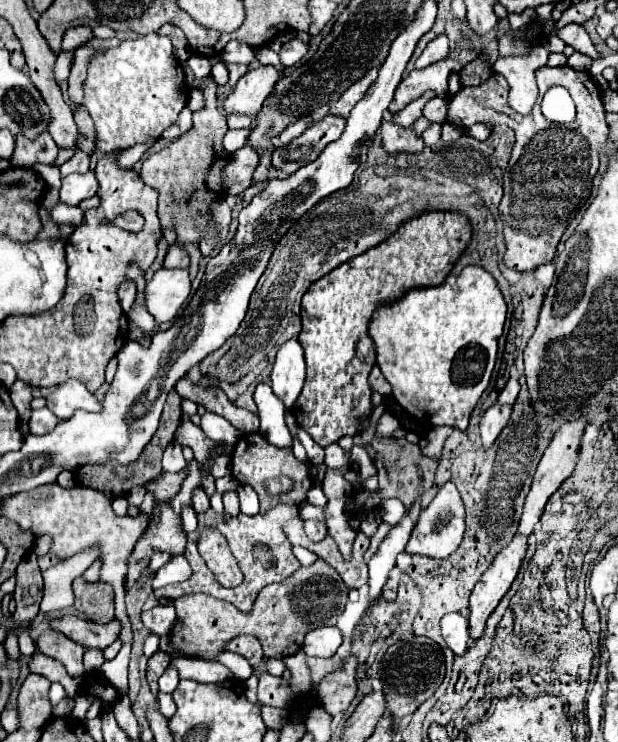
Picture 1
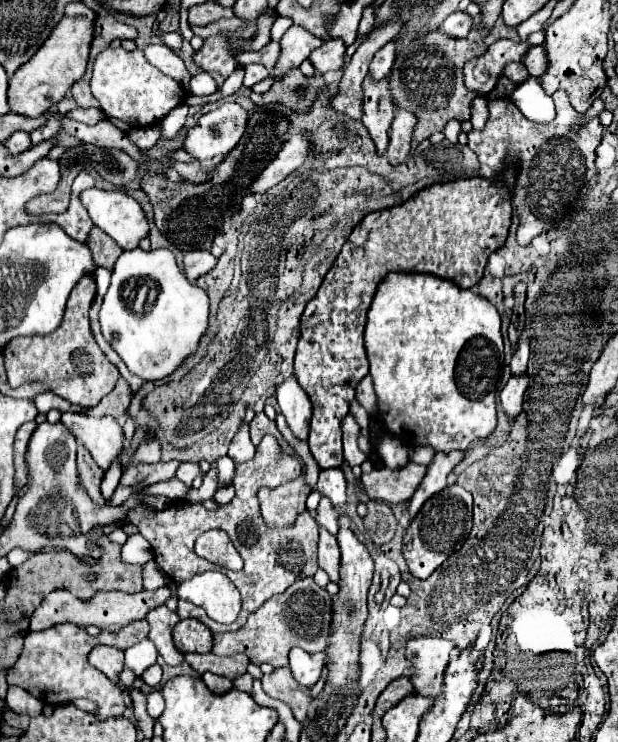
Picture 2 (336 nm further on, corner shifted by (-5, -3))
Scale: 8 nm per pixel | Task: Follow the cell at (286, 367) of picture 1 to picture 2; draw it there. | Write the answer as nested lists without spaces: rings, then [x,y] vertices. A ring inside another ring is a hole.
[[[288,377],[278,389],[276,399],[282,415],[286,417],[286,423],[294,437],[306,441],[310,431],[310,419],[312,419],[312,407],[306,399],[306,393],[302,387],[298,387],[298,381],[294,377]]]

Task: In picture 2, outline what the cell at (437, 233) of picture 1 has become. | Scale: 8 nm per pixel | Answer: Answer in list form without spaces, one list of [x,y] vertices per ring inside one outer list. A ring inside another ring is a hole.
[[[506,167],[502,177],[488,181],[482,177],[470,177],[450,183],[436,183],[430,187],[424,187],[414,197],[410,197],[402,205],[394,205],[382,211],[368,213],[352,231],[348,241],[344,243],[340,255],[336,257],[332,269],[326,273],[316,297],[306,305],[302,319],[300,319],[300,341],[294,357],[294,377],[298,385],[304,389],[308,399],[312,401],[314,417],[310,425],[310,451],[318,465],[322,469],[328,467],[340,467],[342,457],[342,429],[340,423],[344,415],[348,413],[348,403],[354,399],[356,385],[362,377],[368,375],[368,359],[364,353],[364,323],[366,323],[366,311],[372,303],[372,297],[376,293],[378,283],[390,273],[390,271],[402,271],[402,273],[430,273],[448,281],[454,281],[462,289],[474,287],[482,275],[484,267],[488,263],[488,257],[498,251],[510,229],[510,217],[512,217],[512,189],[516,181],[518,169]]]

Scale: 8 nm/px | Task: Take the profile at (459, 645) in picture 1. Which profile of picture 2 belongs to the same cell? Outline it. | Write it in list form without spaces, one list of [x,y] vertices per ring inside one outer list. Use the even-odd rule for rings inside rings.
[[[414,637],[406,643],[406,659],[412,663],[410,683],[420,695],[438,695],[454,643],[440,637]]]

